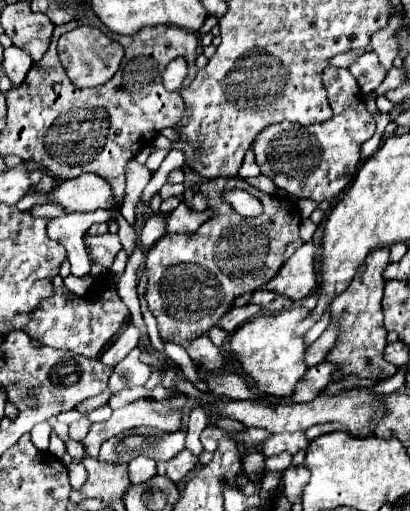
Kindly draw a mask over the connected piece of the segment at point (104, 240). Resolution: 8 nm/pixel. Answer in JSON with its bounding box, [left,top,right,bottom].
[84,234,122,268]

